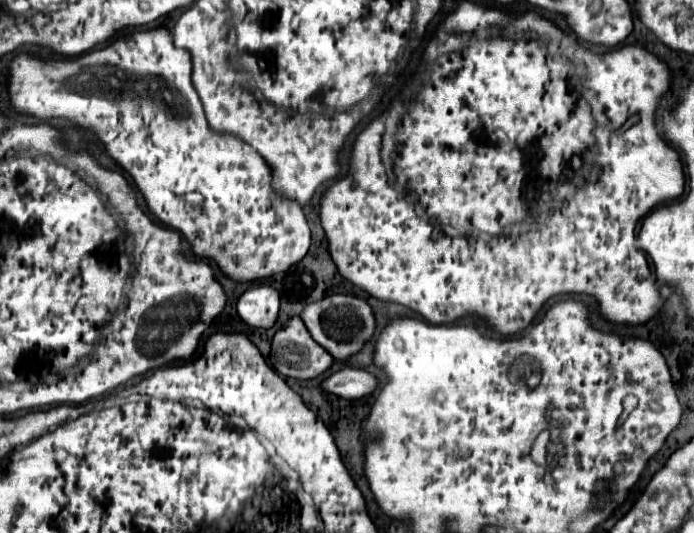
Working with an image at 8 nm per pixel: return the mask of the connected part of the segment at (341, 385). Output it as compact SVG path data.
M345 367L327 379L323 383L323 389L343 399L361 399L377 389L377 377L363 369Z

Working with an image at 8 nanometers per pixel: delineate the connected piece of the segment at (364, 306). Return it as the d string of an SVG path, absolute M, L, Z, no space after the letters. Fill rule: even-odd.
M329 295L317 303L309 303L301 313L301 319L305 321L311 337L339 361L359 353L363 345L371 341L377 327L371 305L353 295ZM333 309L335 309L335 317L333 317Z

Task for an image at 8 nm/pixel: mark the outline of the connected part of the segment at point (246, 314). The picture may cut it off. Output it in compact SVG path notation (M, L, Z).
M269 285L247 289L237 301L239 317L257 329L271 329L279 315L279 293Z

